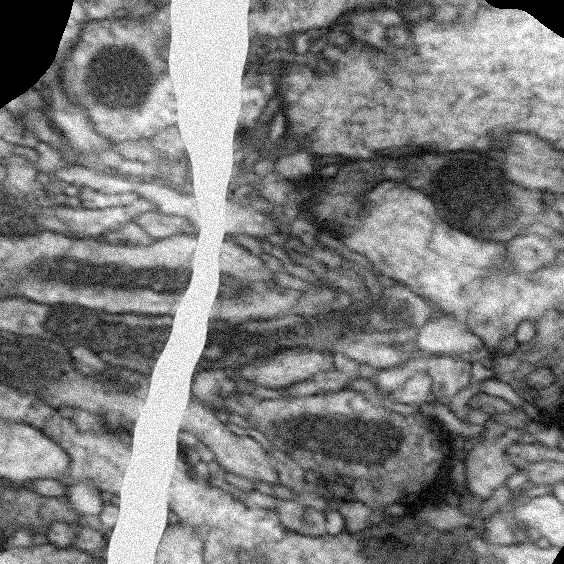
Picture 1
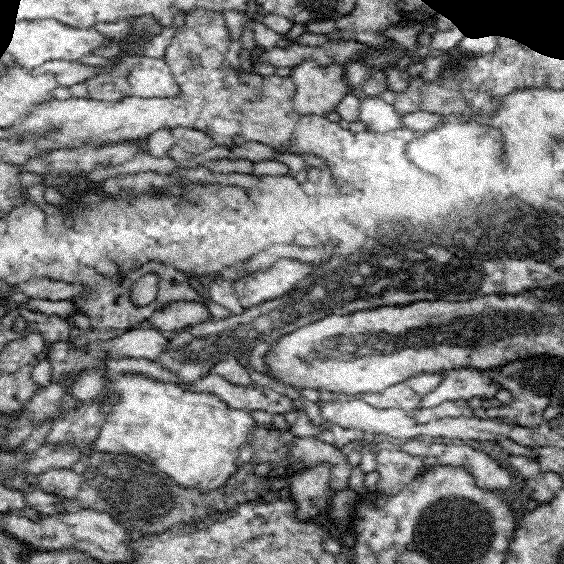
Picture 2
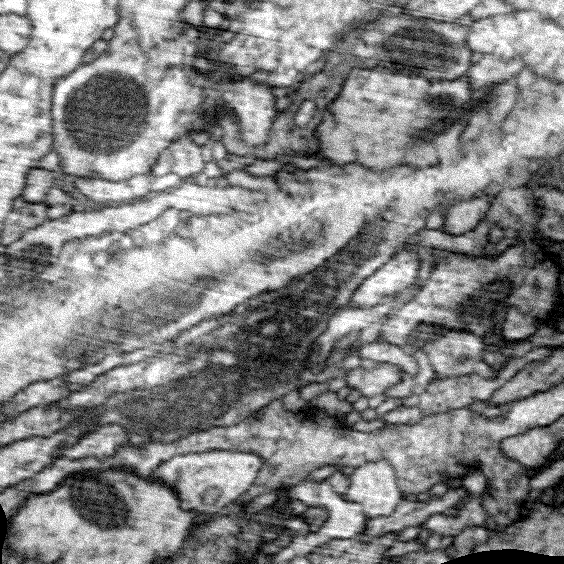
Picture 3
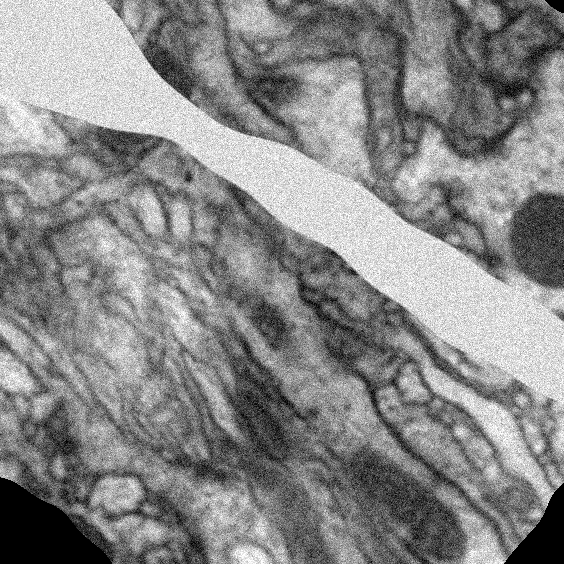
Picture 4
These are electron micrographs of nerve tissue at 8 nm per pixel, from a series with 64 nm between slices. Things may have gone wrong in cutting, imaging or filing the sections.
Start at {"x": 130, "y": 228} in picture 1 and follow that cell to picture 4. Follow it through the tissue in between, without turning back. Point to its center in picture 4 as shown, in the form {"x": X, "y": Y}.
{"x": 392, "y": 409}

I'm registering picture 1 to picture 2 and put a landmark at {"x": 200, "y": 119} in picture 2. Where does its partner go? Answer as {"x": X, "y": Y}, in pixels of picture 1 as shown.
{"x": 291, "y": 542}

